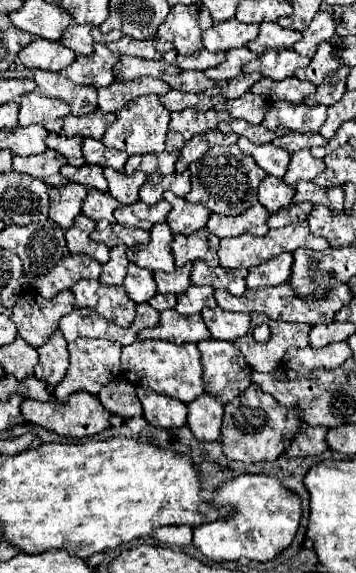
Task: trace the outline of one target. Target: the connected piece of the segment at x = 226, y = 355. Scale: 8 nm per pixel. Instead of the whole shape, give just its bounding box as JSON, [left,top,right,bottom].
[198,340,252,404]

